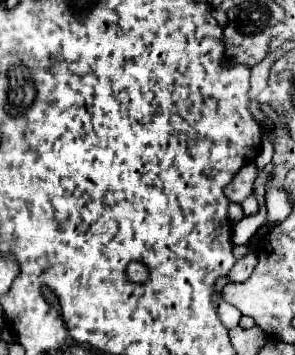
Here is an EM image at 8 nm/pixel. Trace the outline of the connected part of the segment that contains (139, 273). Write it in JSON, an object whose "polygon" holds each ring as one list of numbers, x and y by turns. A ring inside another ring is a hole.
{"polygon":[[131,262,127,266,127,278,131,282,145,282,149,278,149,270,147,270,147,266,143,262]]}

